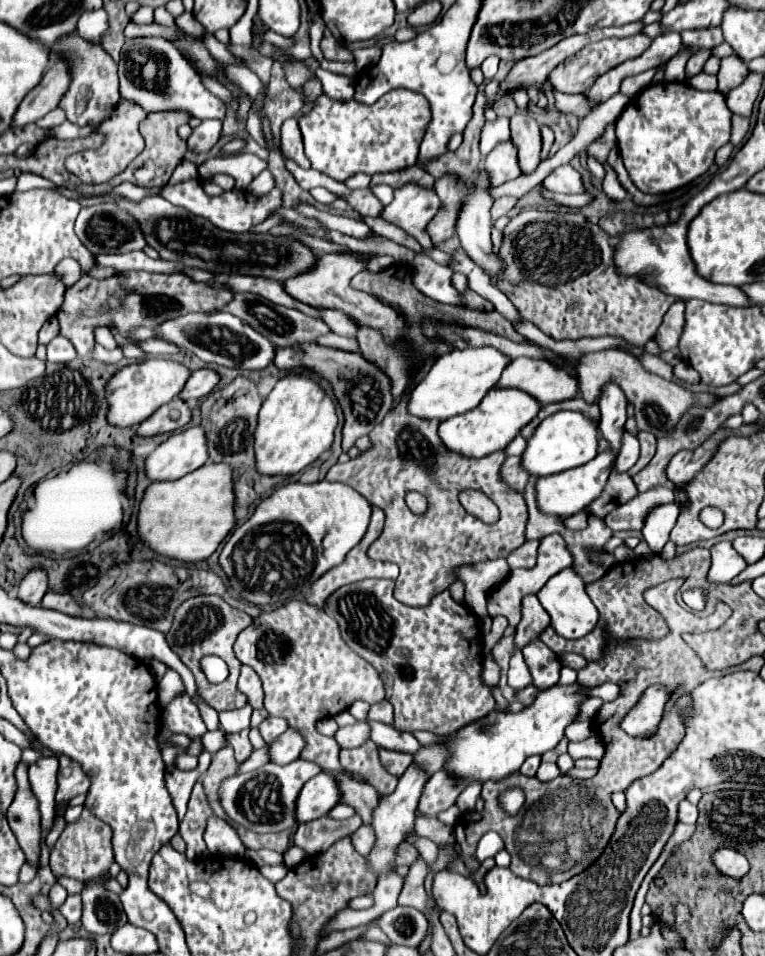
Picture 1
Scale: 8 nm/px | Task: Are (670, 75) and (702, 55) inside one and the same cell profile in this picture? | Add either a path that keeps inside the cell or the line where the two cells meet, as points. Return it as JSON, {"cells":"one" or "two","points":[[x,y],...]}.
{"cells":"two","points":[[686,81],[687,76],[685,76],[685,68],[687,66],[687,61],[689,60],[689,58],[691,58],[693,53]]}

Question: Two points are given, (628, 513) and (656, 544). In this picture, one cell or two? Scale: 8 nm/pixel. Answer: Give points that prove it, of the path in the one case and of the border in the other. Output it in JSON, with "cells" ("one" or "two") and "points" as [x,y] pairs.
{"cells":"two","points":[[641,531],[644,528],[645,518],[648,516],[648,513],[652,511],[653,508],[656,508],[661,504],[676,502]]}

